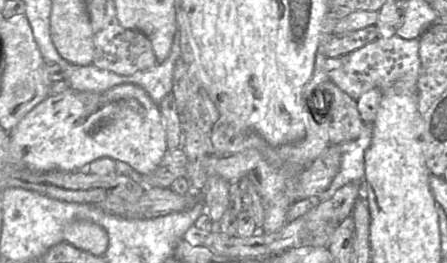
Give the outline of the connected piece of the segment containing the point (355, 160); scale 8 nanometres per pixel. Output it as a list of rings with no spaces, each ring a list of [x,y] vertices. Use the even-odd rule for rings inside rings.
[[[368,128],[356,140],[339,144],[343,152],[340,169],[329,187],[317,197],[317,201],[328,201],[340,187],[348,183],[363,181],[365,175],[364,154],[370,143],[371,132]]]

